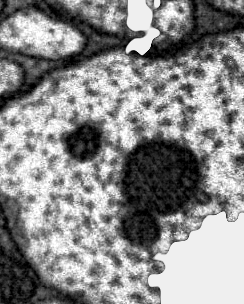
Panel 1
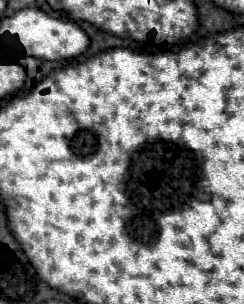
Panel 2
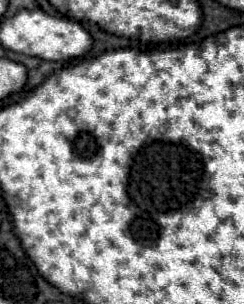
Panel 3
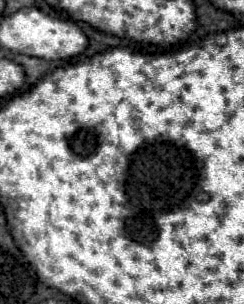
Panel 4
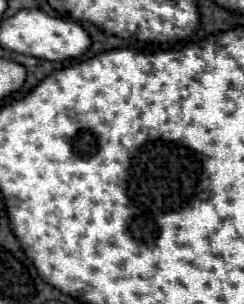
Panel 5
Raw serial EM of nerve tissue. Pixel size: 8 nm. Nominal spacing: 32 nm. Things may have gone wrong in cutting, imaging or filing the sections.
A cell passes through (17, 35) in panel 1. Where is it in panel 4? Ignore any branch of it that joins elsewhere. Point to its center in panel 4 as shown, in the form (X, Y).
(31, 32)

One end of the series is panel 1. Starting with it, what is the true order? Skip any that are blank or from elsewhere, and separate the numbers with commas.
1, 4, 2, 5, 3

